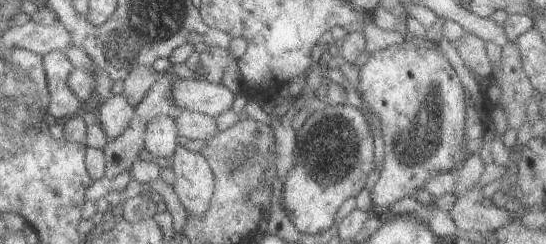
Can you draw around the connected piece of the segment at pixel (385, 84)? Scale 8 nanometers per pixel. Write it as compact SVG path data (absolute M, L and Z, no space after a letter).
M405 41L400 45L388 45L373 51L356 73L358 85L355 90L362 103L366 103L369 111L378 117L379 133L382 133L384 141L382 169L369 191L373 206L387 207L403 197L414 196L414 191L422 190L424 182L435 175L459 170L466 159L462 151L466 92L449 64L449 58L435 45Z

